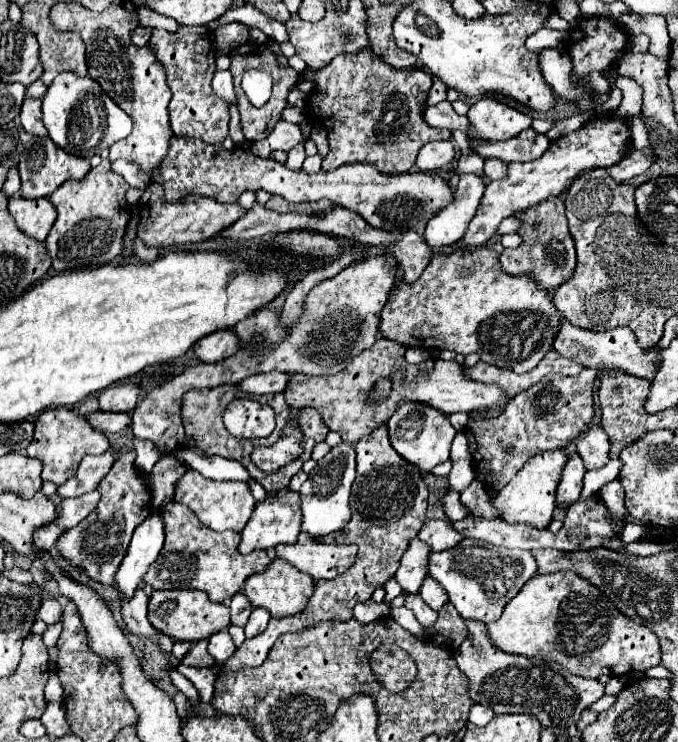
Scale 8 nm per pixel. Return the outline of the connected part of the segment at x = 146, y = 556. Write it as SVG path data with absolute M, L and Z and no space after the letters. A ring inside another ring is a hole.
M152 513L134 529L128 553L118 569L116 583L120 597L130 597L140 587L146 569L156 561L164 545L164 527L160 513Z

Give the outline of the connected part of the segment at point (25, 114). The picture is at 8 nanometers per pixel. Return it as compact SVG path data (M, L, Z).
M26 97L22 111L20 111L20 119L22 119L22 127L32 133L32 135L46 135L46 127L42 125L42 101L34 99L34 97Z

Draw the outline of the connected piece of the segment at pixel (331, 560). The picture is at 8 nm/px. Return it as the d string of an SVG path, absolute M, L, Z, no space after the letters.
M298 541L294 545L278 545L276 557L292 563L314 581L334 579L356 561L356 545L328 545L320 541Z

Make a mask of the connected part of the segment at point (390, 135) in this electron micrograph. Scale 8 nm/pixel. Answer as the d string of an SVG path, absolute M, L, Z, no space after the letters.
M362 51L356 55L338 55L324 69L306 73L306 79L312 79L316 83L316 87L312 89L306 101L308 119L310 123L320 125L328 131L330 153L326 155L322 163L322 171L332 171L348 163L368 163L368 165L374 165L382 173L408 173L422 145L430 141L450 139L450 131L434 129L426 125L426 121L422 119L426 93L432 85L432 77L426 75L422 69L396 71L388 63L384 63L380 57L376 57L372 51Z

